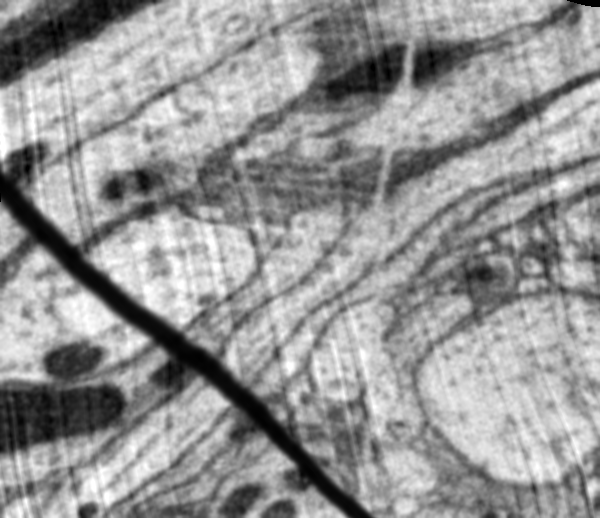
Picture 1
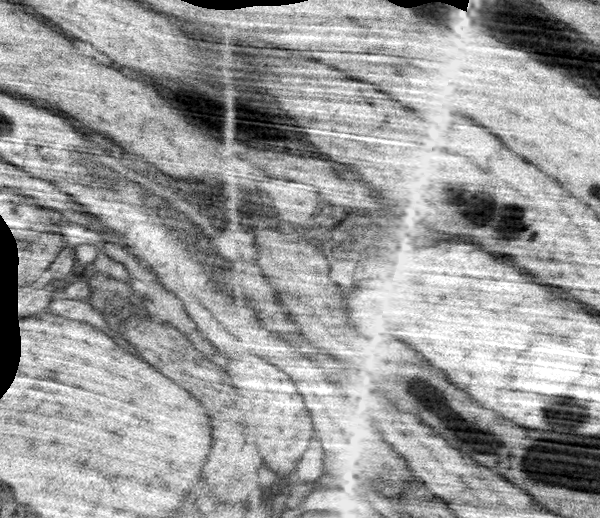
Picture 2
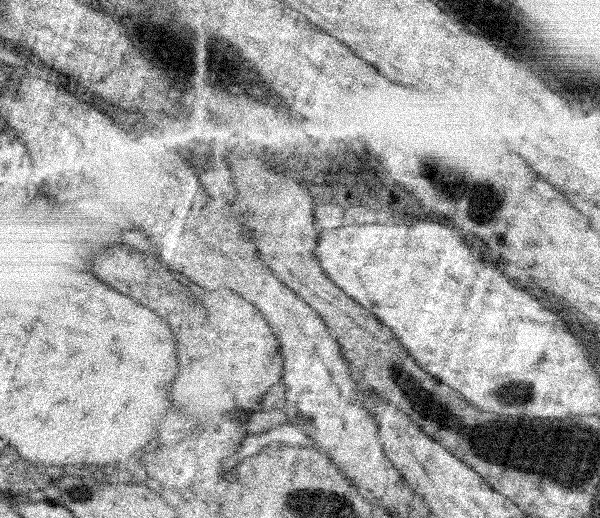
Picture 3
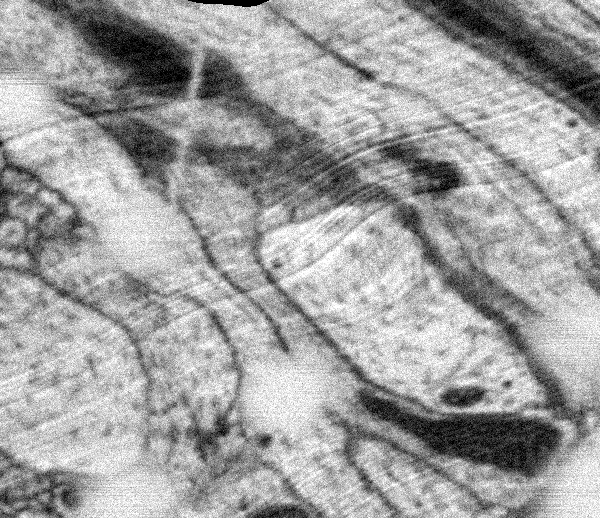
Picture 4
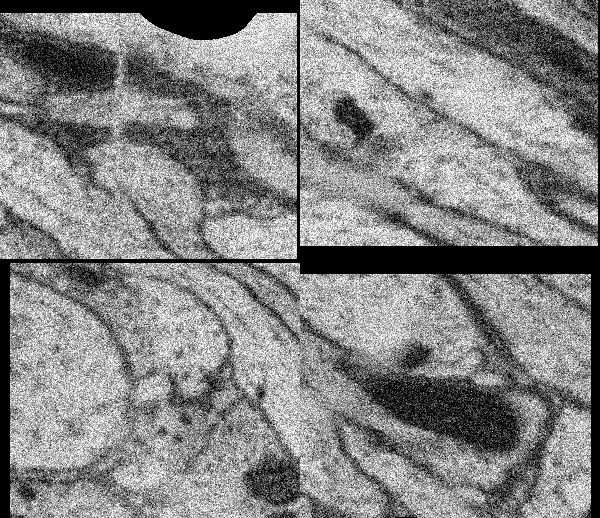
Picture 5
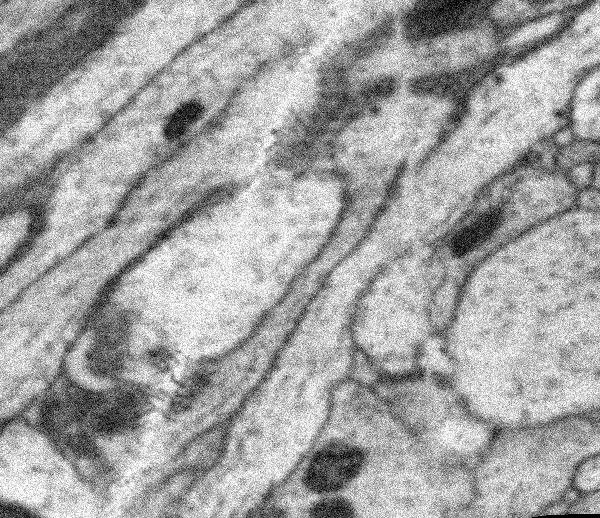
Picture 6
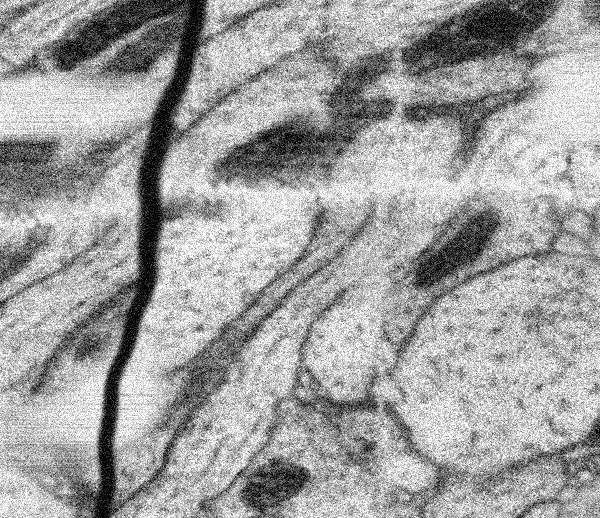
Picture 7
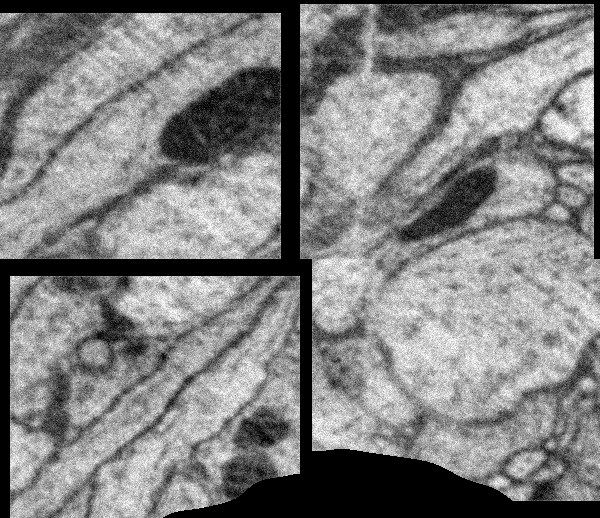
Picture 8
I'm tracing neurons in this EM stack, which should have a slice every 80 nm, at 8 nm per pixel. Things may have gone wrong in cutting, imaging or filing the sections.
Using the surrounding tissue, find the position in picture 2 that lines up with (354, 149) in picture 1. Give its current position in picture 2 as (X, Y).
(265, 193)

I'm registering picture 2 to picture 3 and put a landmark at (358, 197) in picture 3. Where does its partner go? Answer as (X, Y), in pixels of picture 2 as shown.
(371, 249)

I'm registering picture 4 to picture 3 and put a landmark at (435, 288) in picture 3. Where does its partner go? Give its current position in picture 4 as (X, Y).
(394, 305)

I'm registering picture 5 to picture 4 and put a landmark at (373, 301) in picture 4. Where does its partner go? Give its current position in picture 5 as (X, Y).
(324, 237)

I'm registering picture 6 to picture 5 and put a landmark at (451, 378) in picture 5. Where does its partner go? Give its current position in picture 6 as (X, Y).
(120, 380)

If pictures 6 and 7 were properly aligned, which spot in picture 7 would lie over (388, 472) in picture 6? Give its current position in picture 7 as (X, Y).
(331, 496)

